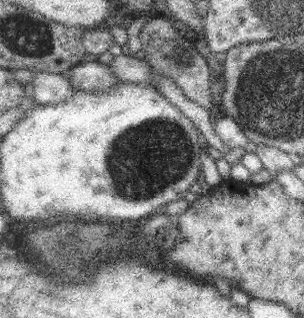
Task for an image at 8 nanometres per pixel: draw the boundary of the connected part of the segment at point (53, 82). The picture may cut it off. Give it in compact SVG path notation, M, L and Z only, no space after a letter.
M35 71L36 76L31 85L35 89L35 97L44 105L61 103L75 96L77 89L71 87L71 82L61 73L50 71Z

